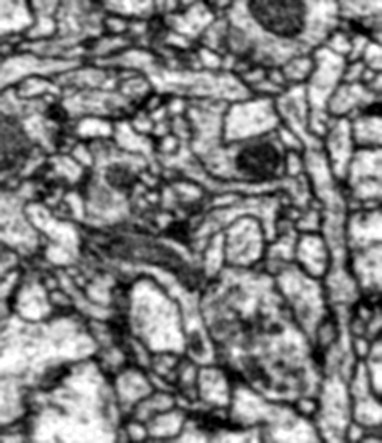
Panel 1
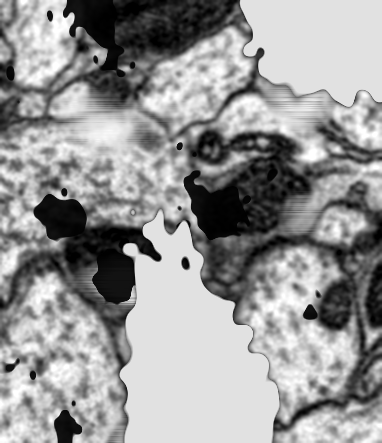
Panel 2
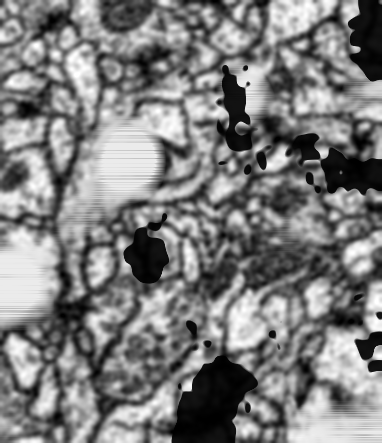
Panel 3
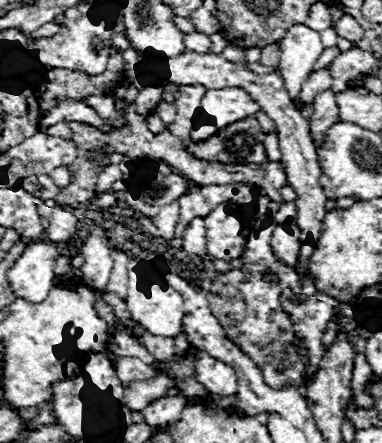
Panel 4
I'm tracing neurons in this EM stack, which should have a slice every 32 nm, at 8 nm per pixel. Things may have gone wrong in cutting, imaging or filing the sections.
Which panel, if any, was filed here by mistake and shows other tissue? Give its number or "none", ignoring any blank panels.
2

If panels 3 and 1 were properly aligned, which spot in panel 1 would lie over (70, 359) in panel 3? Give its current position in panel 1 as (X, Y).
(342, 354)

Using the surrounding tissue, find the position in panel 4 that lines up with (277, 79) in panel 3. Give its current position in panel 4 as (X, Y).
(124, 35)

